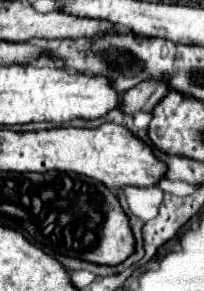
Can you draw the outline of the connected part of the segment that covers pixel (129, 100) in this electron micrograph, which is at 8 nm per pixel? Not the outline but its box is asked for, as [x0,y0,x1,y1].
[120,81,168,115]

